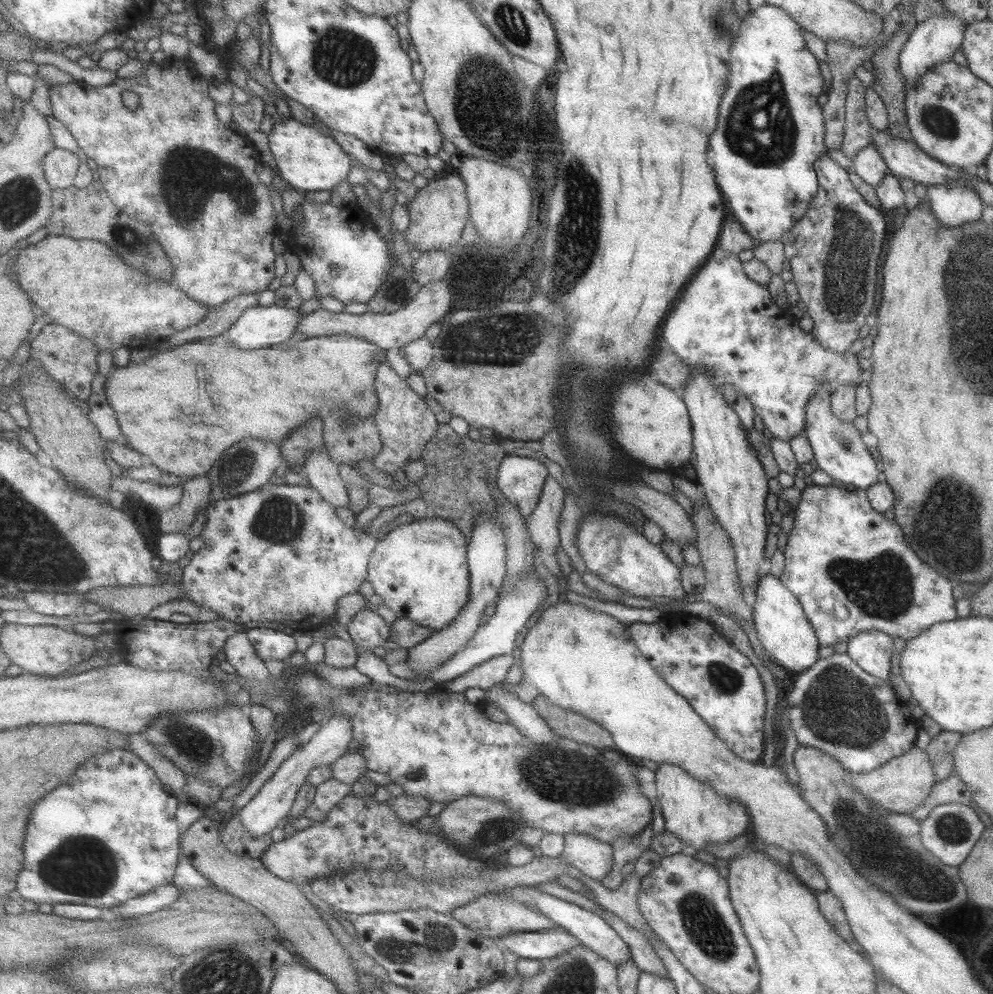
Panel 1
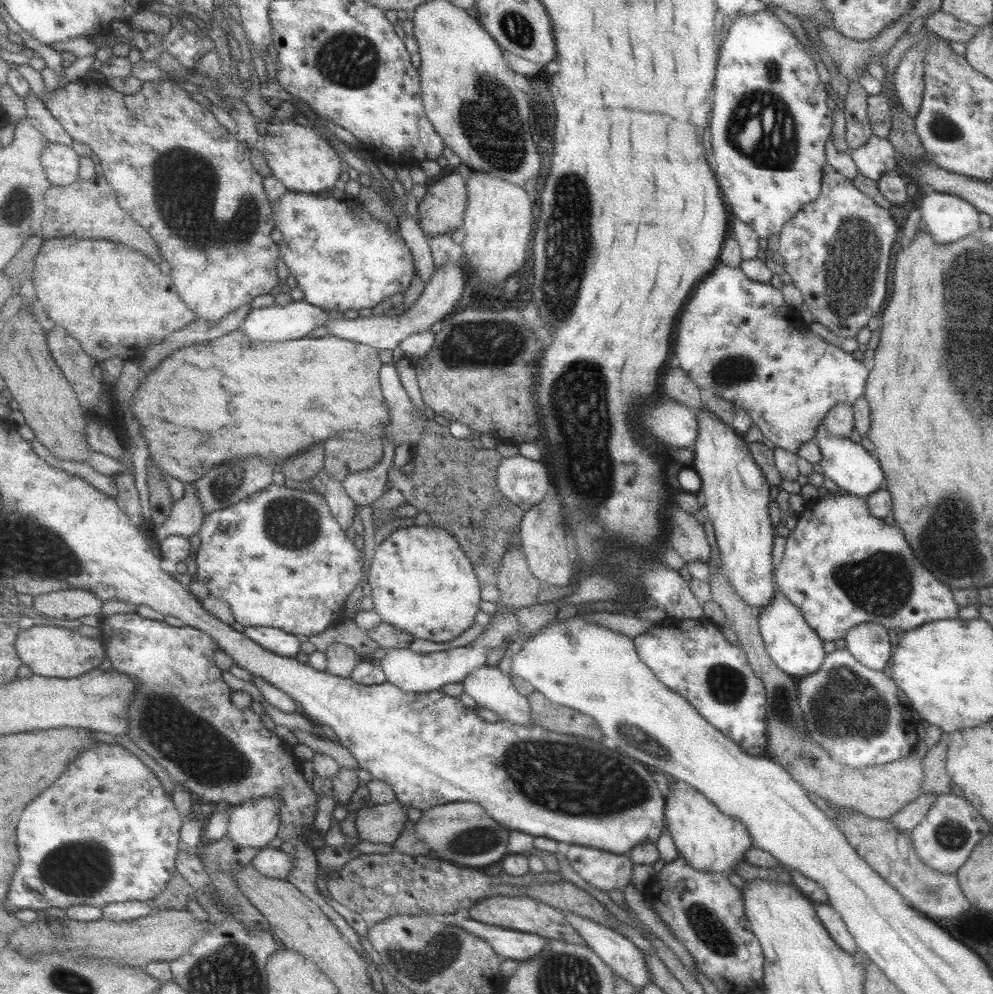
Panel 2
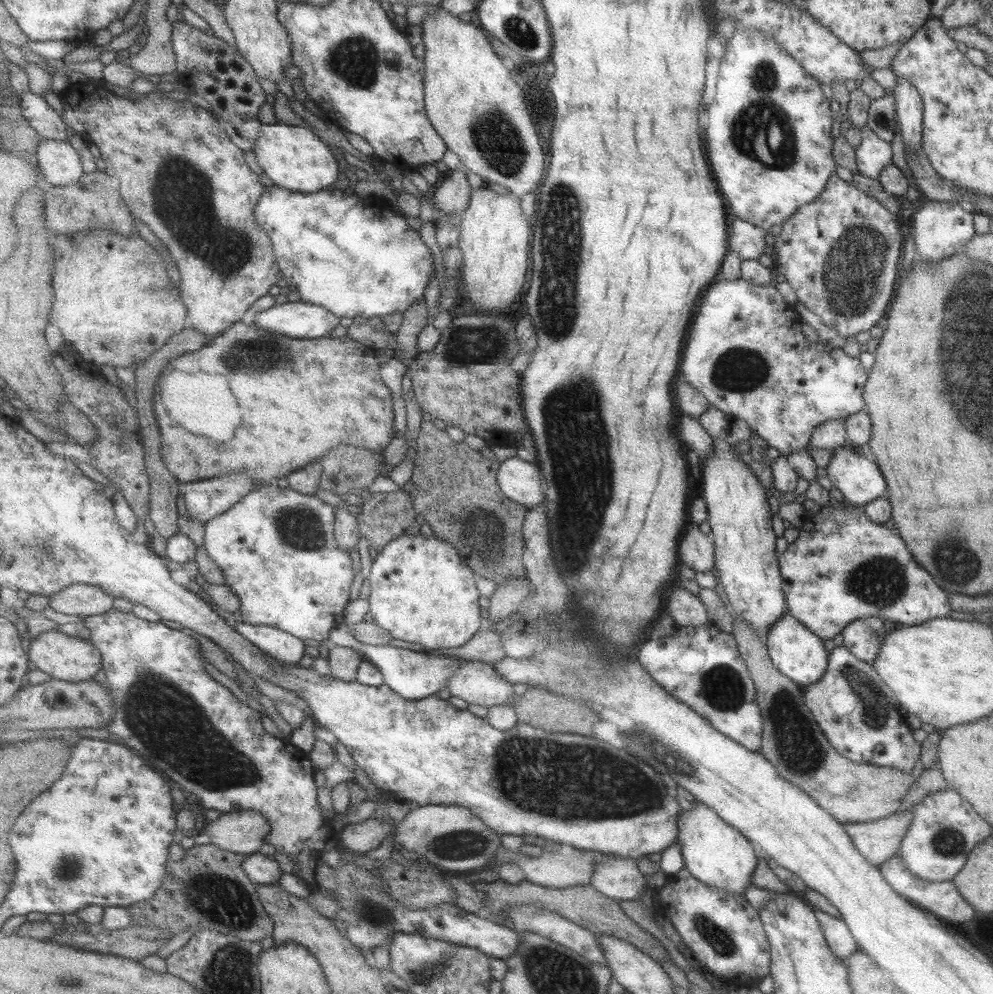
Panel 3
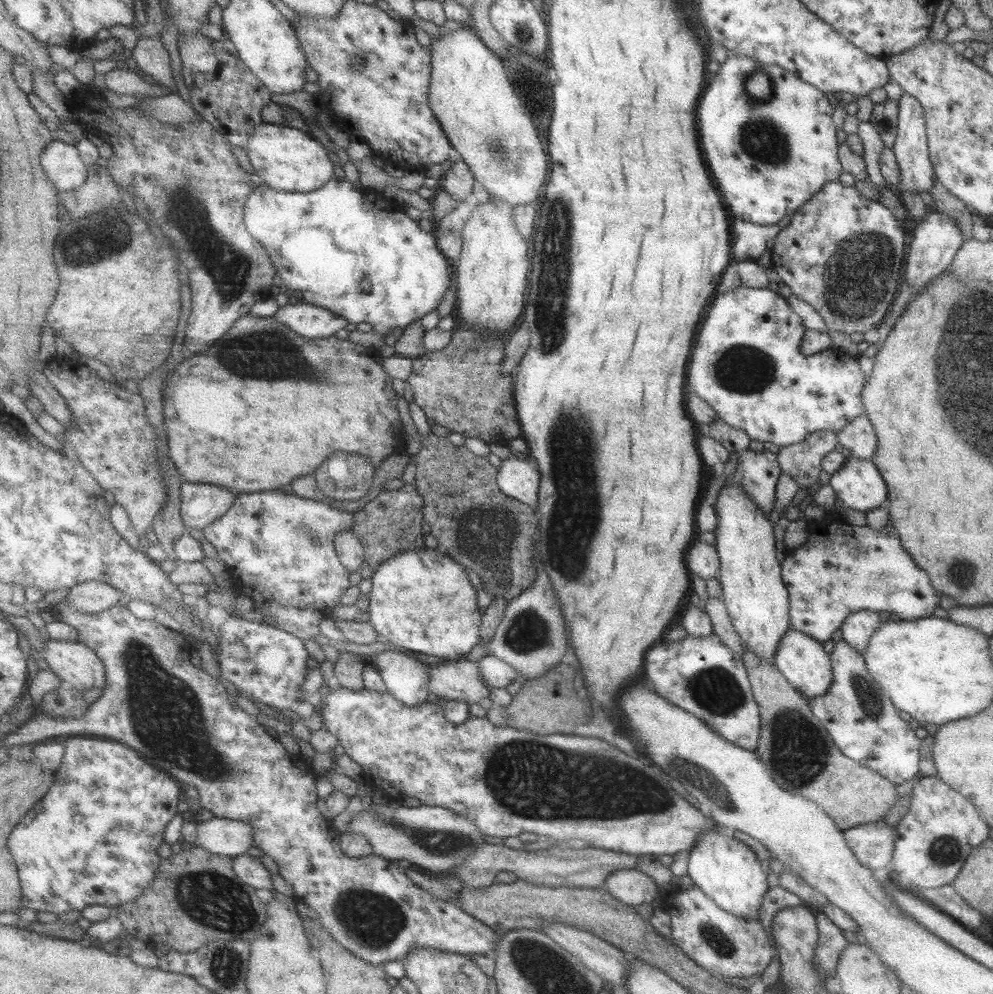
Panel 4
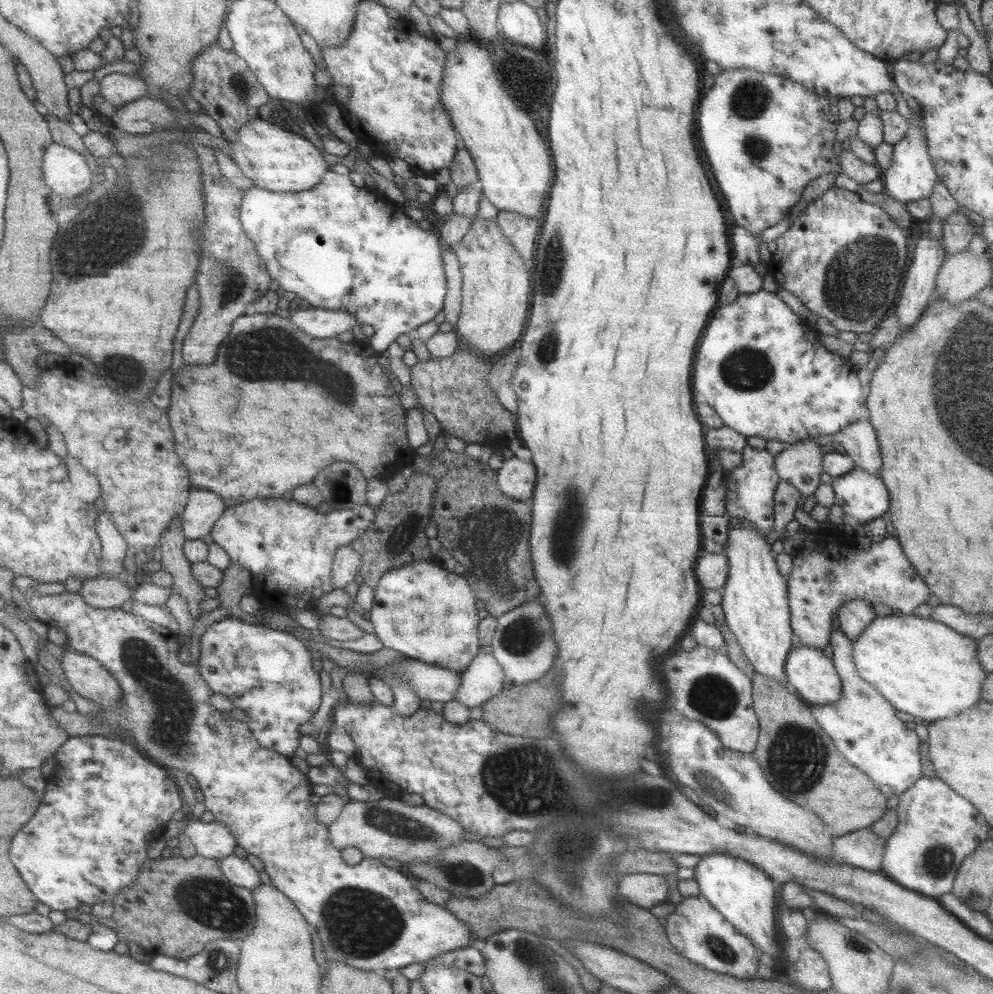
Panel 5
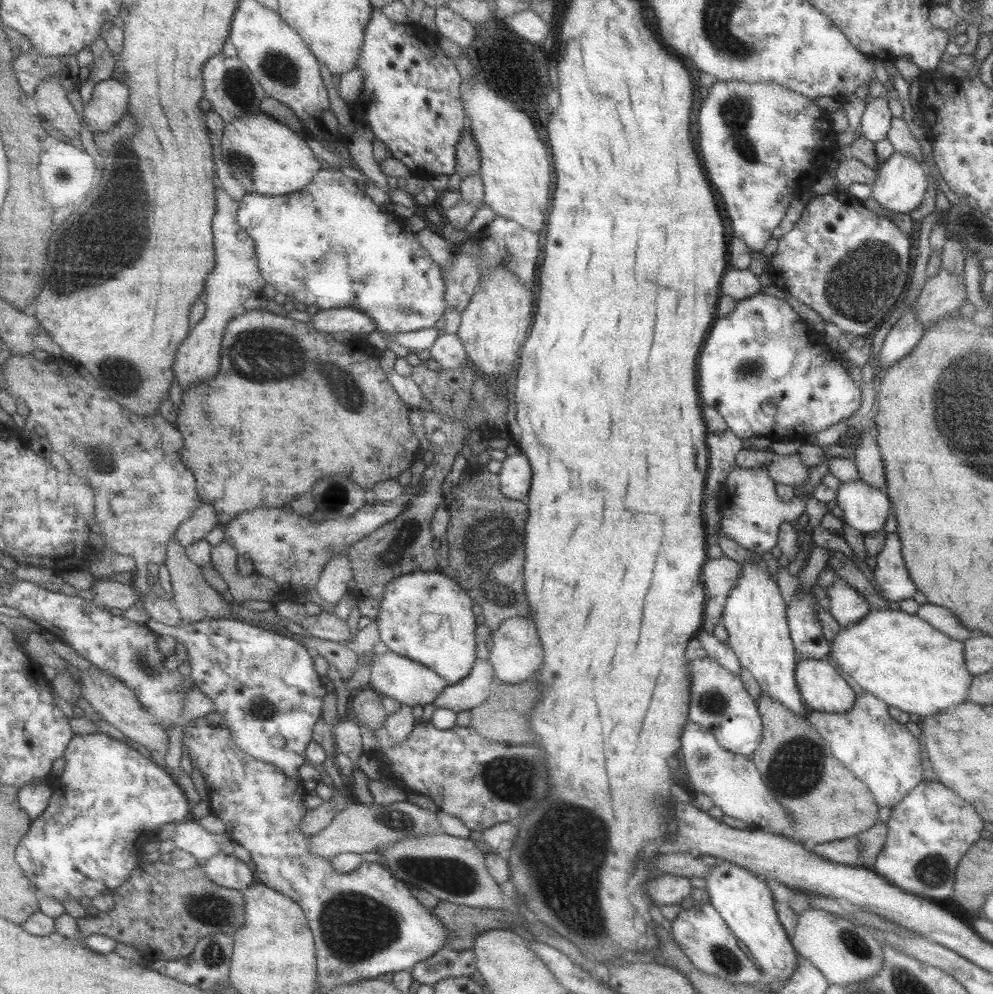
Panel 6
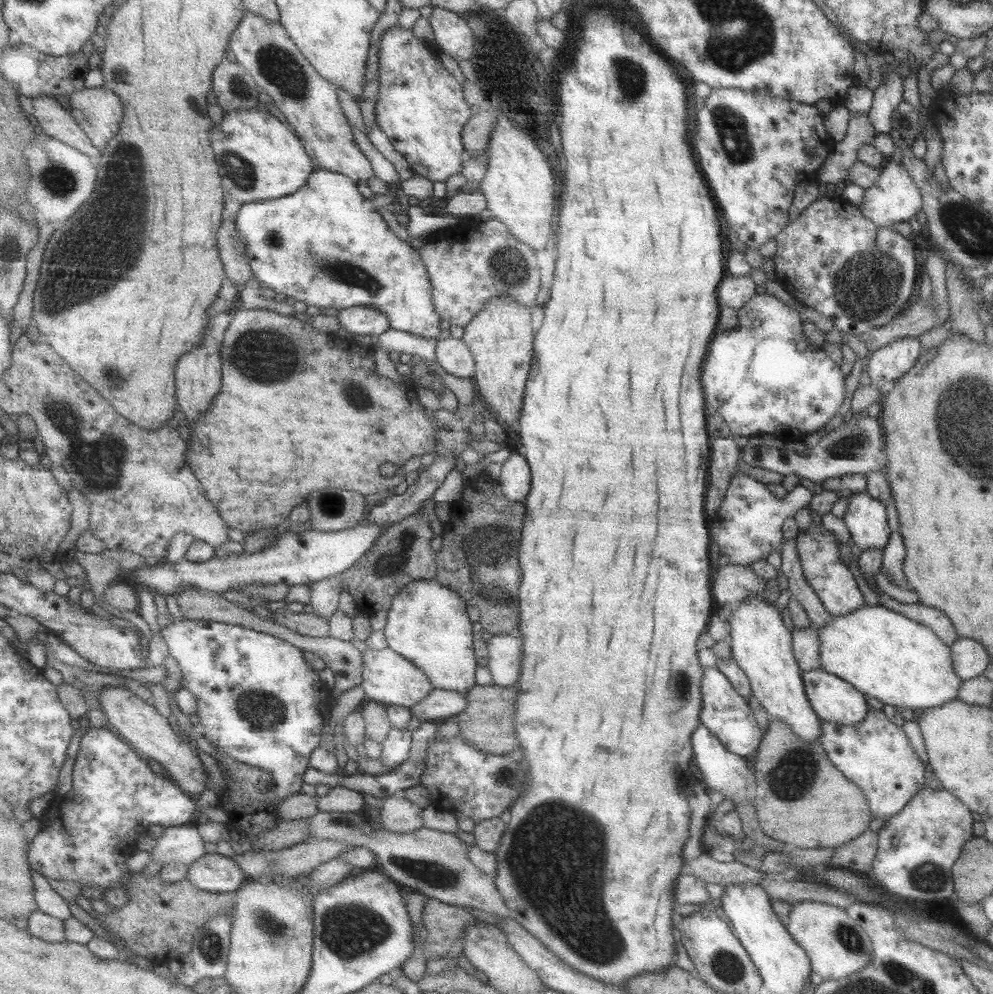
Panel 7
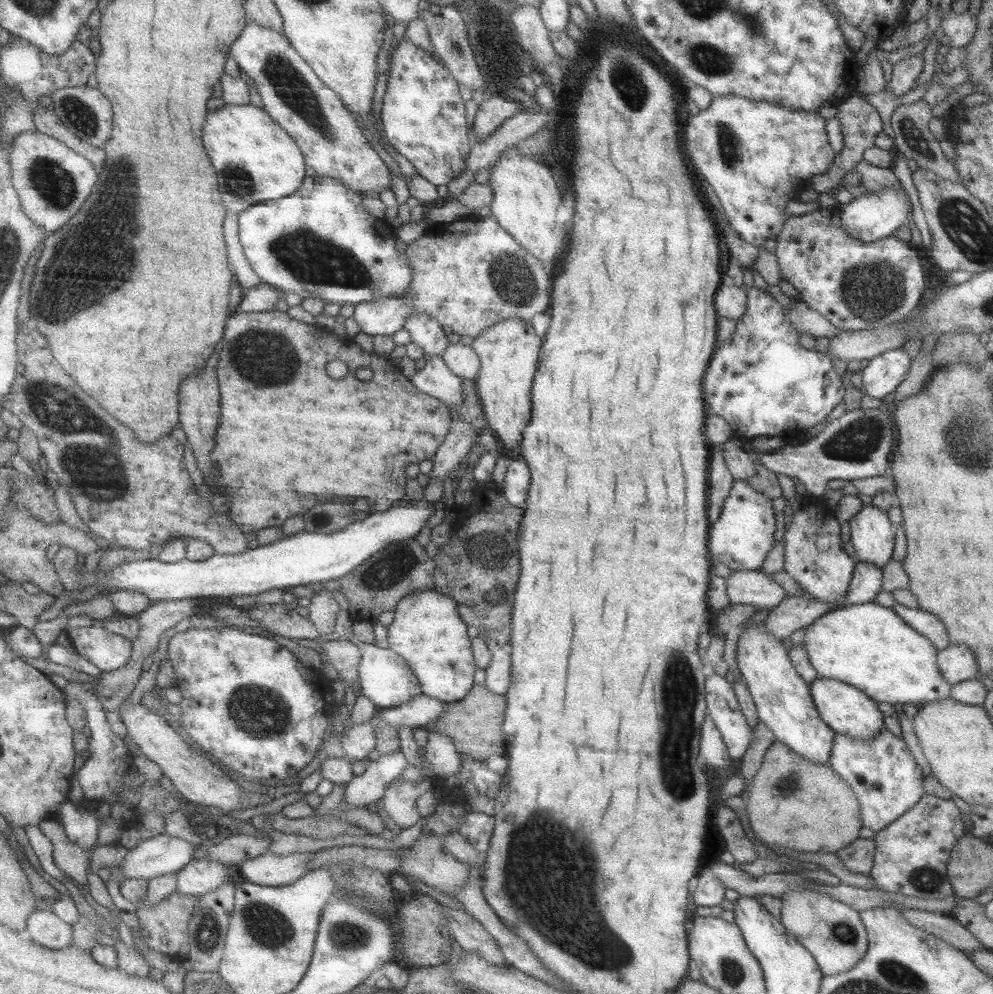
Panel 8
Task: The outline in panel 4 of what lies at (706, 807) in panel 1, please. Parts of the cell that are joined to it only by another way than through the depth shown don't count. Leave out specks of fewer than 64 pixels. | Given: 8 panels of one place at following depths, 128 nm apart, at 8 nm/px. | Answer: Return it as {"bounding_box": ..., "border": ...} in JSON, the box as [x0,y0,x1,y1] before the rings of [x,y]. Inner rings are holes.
{"bounding_box":[686,829,769,921],"border":[[[723,829],[703,832],[688,850],[687,860],[686,875],[707,898],[736,917],[759,921],[757,907],[769,887],[763,863],[757,861],[755,853],[747,845]]]}

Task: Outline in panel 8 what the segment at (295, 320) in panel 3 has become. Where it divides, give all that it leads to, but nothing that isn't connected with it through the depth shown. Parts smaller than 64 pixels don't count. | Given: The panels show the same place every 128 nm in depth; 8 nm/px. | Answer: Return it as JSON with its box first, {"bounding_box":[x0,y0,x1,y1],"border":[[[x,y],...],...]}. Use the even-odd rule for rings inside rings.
{"bounding_box":[354,214,554,338],"border":[[[492,214],[486,217],[476,215],[476,220],[461,218],[455,222],[442,223],[432,227],[419,240],[407,246],[407,256],[414,271],[414,282],[409,293],[403,299],[385,299],[374,302],[363,302],[354,309],[354,320],[360,331],[375,336],[393,336],[395,332],[405,329],[406,320],[411,313],[429,313],[441,326],[447,326],[459,336],[479,338],[496,322],[511,317],[533,320],[535,314],[551,306],[554,282],[550,272],[543,268],[542,260],[535,258],[510,231],[505,230]]]}

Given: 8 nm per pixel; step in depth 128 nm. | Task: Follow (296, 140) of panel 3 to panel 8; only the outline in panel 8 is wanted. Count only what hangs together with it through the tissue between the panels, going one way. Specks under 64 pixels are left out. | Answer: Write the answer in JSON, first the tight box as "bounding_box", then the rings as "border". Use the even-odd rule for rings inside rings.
{"bounding_box":[205,104,312,215],"border":[[[226,104],[210,112],[205,142],[219,170],[223,202],[229,212],[238,215],[260,202],[291,196],[312,173],[297,141],[264,108],[253,104]]]}

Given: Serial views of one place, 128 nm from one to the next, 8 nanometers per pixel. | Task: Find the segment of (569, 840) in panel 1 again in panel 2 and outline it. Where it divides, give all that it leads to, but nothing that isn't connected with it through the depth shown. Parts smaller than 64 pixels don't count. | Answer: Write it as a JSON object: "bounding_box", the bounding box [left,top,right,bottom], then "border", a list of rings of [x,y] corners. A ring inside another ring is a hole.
{"bounding_box":[567,844,631,893],"border":[[[571,844],[567,851],[567,859],[570,866],[587,882],[591,887],[607,893],[613,889],[623,890],[627,884],[631,884],[631,867],[627,854],[612,853],[595,847],[588,847],[580,844]]]}

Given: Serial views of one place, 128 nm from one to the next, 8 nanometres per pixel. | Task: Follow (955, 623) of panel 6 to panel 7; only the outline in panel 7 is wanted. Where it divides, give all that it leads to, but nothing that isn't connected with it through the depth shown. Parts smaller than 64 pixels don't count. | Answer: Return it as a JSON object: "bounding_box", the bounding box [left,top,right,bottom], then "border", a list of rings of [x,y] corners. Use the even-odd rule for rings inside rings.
{"bounding_box":[878,592,959,647],"border":[[[880,592],[878,599],[879,603],[889,610],[894,610],[911,620],[927,625],[935,633],[935,636],[948,647],[959,637],[952,622],[935,607],[923,606],[921,602],[904,604],[883,592]]]}

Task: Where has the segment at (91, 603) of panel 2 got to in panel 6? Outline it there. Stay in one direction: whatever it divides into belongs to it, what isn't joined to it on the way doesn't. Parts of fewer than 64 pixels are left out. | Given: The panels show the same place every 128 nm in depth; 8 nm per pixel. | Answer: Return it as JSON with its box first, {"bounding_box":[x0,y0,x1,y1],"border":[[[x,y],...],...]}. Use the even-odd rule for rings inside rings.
{"bounding_box":[92,580,137,611],"border":[[[113,580],[99,581],[92,588],[95,600],[103,607],[125,611],[137,602],[136,591],[129,584]]]}

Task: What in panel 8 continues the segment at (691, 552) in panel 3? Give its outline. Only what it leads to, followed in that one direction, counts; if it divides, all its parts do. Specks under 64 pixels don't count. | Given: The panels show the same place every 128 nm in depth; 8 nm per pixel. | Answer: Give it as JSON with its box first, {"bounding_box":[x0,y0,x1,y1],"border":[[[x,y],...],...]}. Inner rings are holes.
{"bounding_box":[726,570,785,609],"border":[[[736,570],[726,576],[726,595],[731,604],[769,609],[777,606],[785,593],[783,587],[762,570]]]}

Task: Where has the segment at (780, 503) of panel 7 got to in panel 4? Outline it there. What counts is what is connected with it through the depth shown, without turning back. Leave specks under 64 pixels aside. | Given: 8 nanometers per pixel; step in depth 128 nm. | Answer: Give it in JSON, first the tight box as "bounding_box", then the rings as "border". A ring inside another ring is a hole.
{"bounding_box":[731,448,781,516],"border":[[[748,448],[737,454],[731,479],[740,484],[768,516],[776,501],[776,482],[781,473],[777,455],[767,450],[757,452]]]}

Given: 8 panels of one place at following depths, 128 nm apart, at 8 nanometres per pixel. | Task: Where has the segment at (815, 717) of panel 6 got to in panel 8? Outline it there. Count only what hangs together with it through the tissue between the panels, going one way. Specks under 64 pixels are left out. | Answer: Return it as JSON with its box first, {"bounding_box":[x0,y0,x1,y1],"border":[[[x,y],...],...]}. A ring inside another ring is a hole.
{"bounding_box":[828,725,924,833],"border":[[[884,725],[880,726],[878,733],[868,739],[856,739],[846,734],[834,733],[832,736],[831,754],[829,754],[828,766],[849,786],[849,789],[859,801],[859,816],[861,826],[870,828],[874,833],[887,824],[894,822],[903,812],[911,809],[911,806],[924,794],[924,780],[921,768],[914,762],[910,751],[903,742],[902,737],[890,733]]]}

